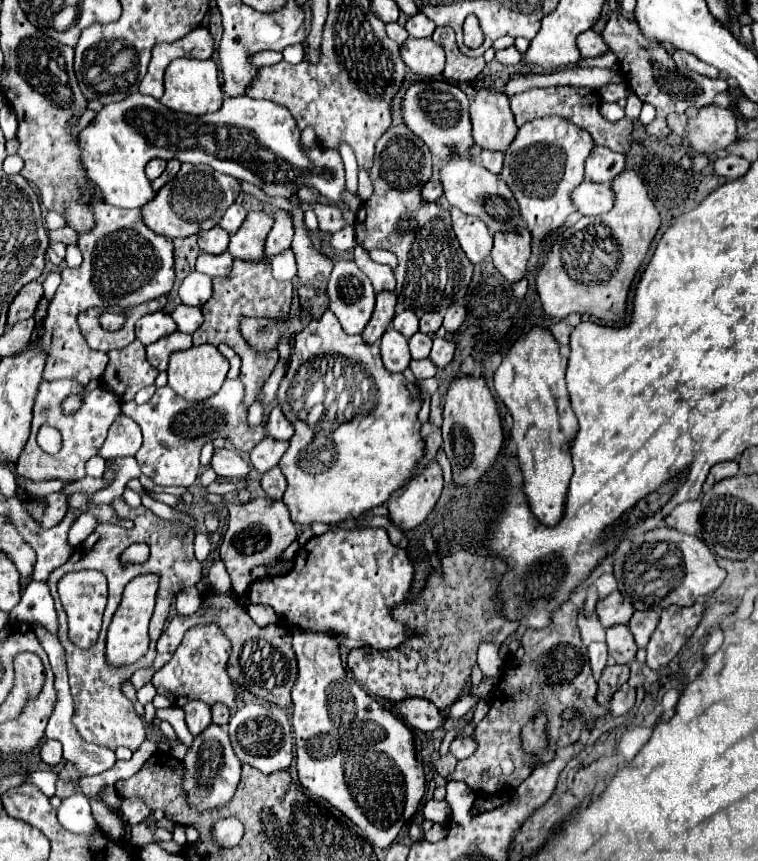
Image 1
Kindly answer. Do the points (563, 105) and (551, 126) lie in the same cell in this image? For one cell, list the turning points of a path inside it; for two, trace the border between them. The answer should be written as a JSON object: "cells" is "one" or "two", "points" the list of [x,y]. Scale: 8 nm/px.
{"cells":"two","points":[[519,128],[528,123],[528,121],[533,121],[537,118],[558,116],[563,117],[566,121],[573,123],[580,129],[585,129],[592,136]]}

